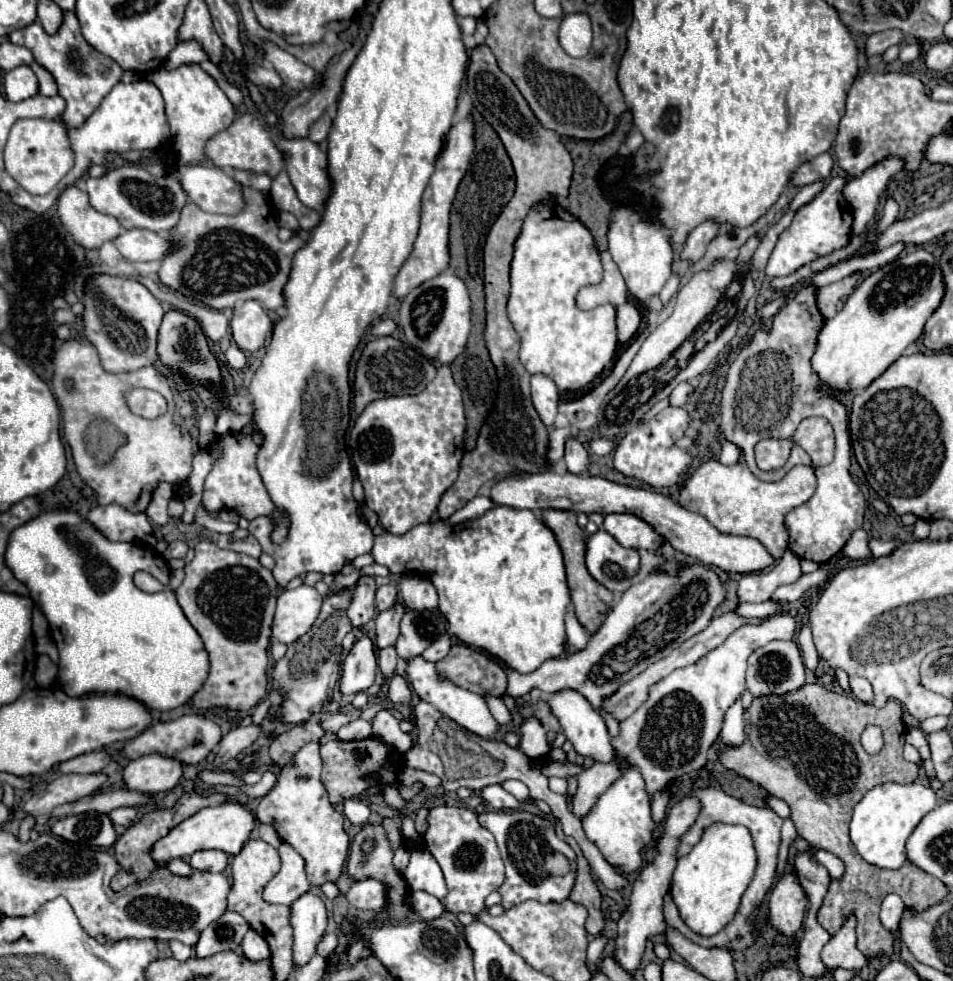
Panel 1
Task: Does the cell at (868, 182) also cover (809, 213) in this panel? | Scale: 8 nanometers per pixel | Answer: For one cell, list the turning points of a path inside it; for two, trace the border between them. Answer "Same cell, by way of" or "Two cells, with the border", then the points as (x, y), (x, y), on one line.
Two cells, with the border (848, 179), (846, 185), (844, 186), (842, 194), (844, 195), (847, 205), (849, 205), (850, 207), (850, 217), (852, 221), (851, 235)

